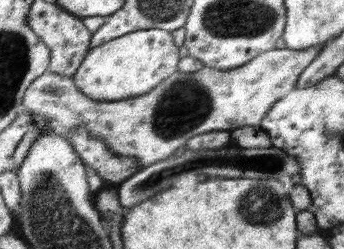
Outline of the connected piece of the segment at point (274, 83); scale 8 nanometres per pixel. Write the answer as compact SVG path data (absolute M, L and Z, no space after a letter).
M328 42L304 50L274 48L233 69L218 70L203 65L196 72L177 70L146 94L110 102L90 100L76 88L72 78L46 70L26 89L23 110L32 113L37 119L49 119L59 128L71 131L86 129L93 137L104 141L113 153L135 158L140 167L150 166L172 156L192 137L212 131L233 131L246 126L260 125L264 115L274 106L274 103L295 87L300 73L318 56L319 50L322 50L326 43Z

